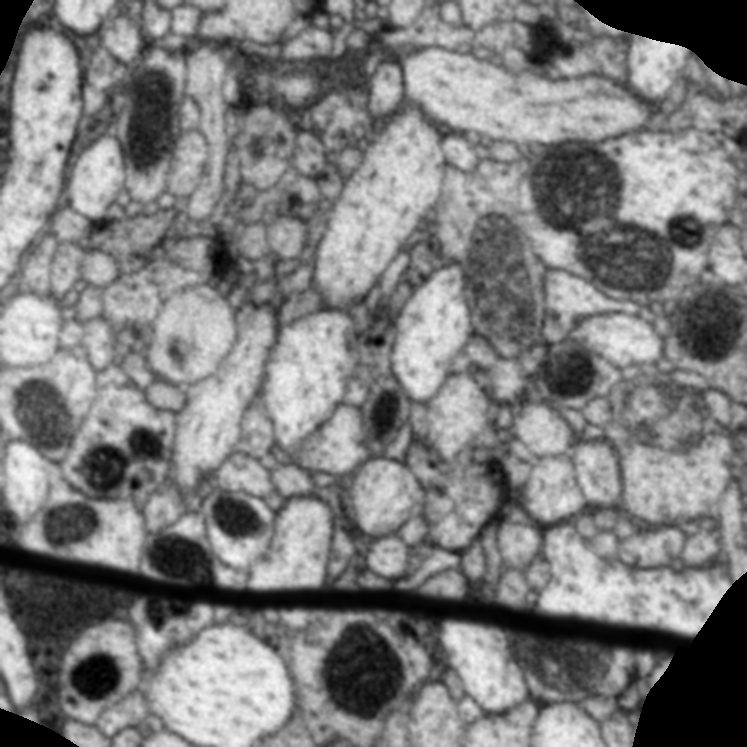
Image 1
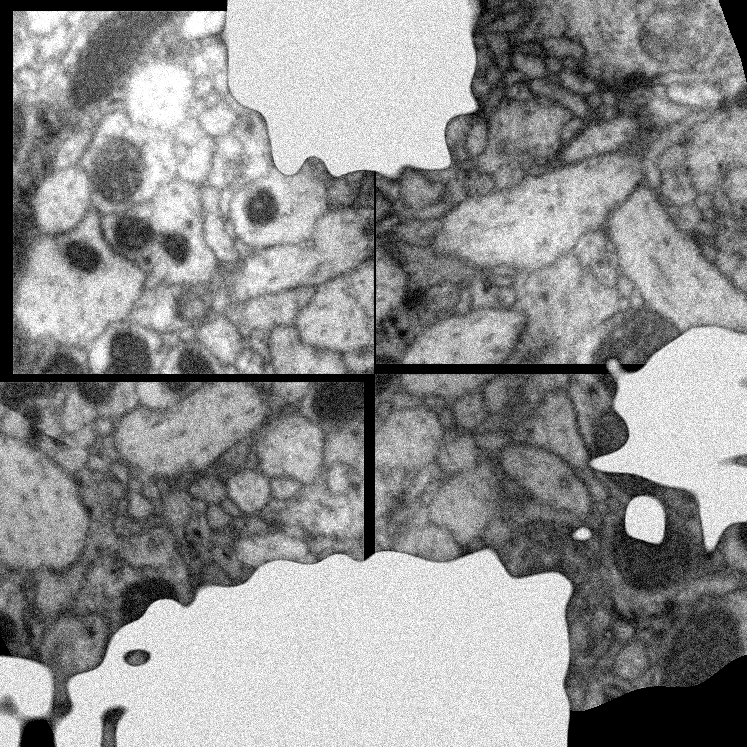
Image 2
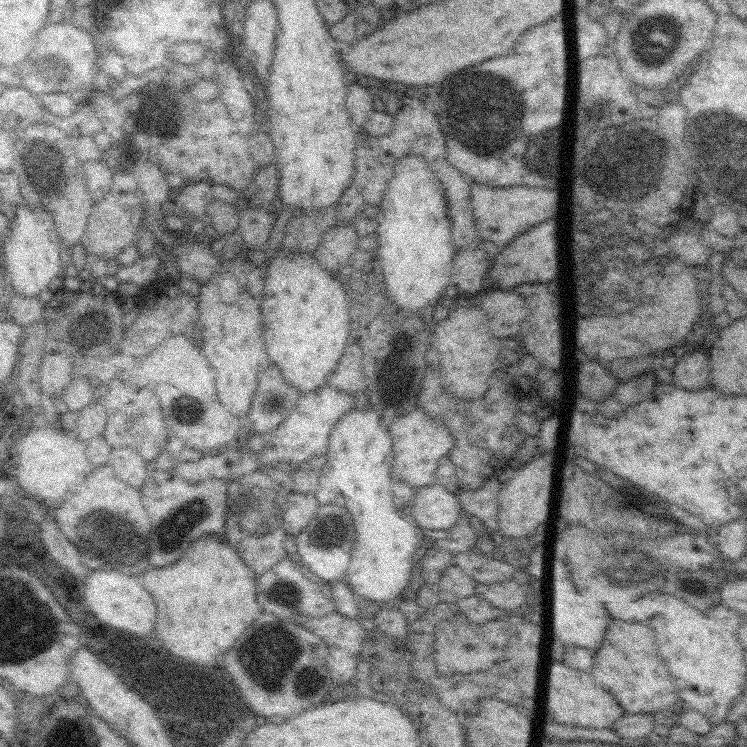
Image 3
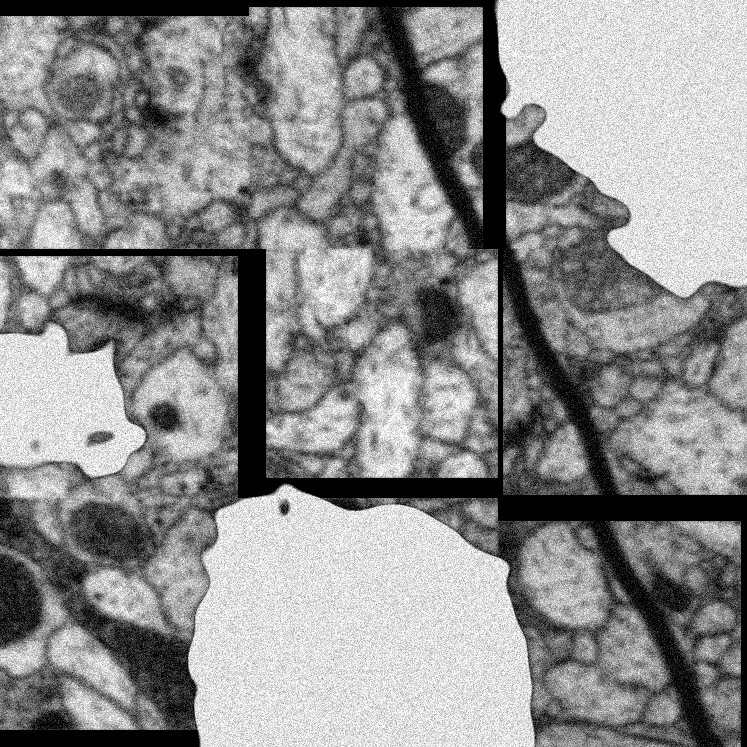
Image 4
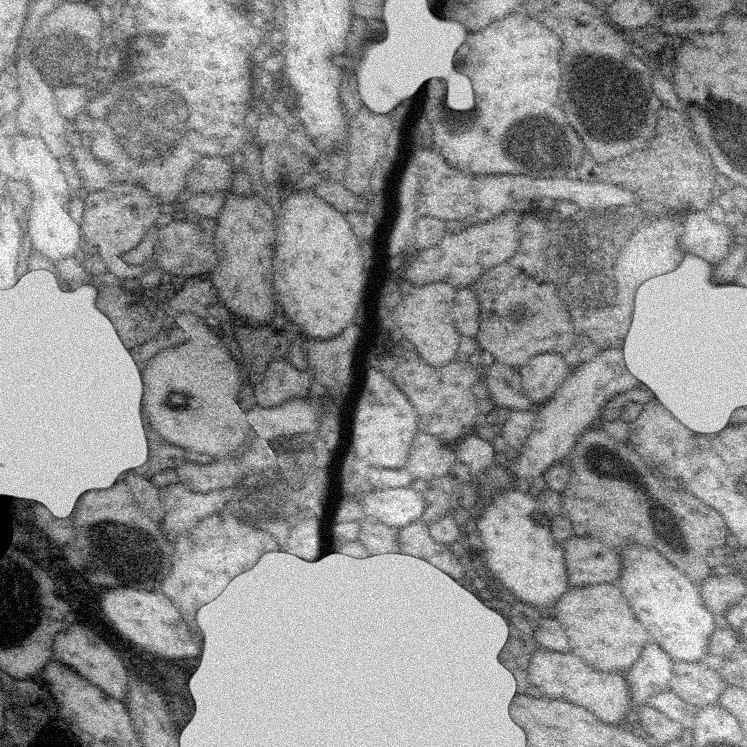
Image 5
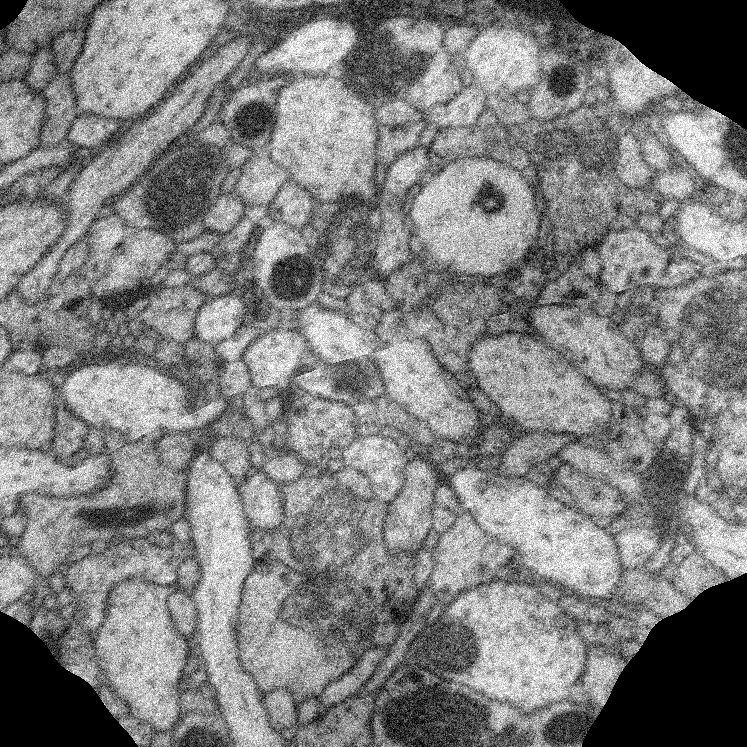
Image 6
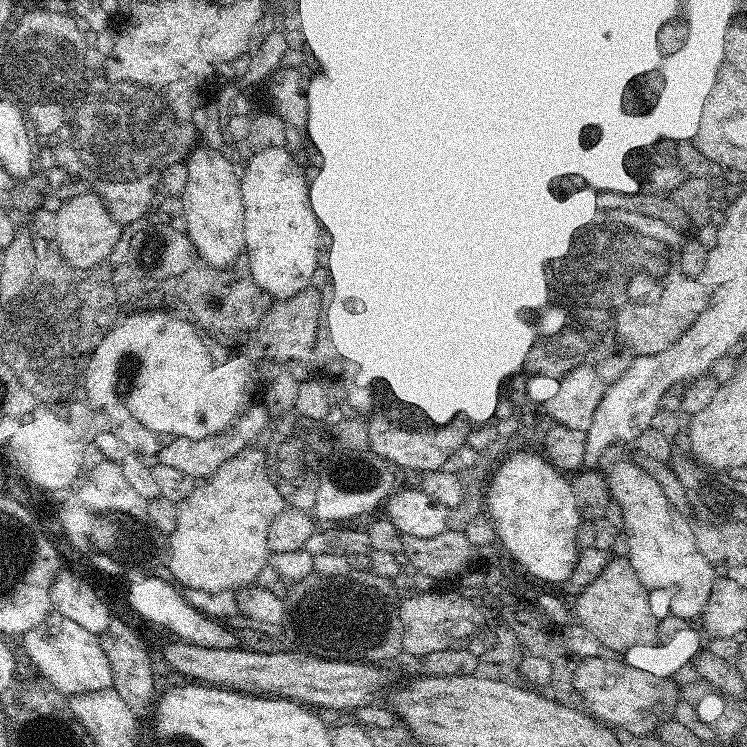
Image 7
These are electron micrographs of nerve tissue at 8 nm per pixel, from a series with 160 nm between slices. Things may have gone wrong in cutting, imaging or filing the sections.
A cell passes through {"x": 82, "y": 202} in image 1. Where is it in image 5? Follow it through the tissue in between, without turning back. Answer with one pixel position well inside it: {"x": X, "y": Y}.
{"x": 56, "y": 219}

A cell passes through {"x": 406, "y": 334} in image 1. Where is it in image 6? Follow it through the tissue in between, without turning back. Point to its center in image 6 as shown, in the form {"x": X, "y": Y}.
{"x": 556, "y": 542}

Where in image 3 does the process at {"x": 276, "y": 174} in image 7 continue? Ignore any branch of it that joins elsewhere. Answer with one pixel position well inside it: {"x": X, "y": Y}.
{"x": 305, "y": 318}

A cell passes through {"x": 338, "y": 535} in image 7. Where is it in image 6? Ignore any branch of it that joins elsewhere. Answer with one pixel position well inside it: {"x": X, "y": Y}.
{"x": 225, "y": 253}

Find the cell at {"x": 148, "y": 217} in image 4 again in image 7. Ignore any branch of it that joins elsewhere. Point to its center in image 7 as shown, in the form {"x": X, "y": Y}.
{"x": 87, "y": 233}

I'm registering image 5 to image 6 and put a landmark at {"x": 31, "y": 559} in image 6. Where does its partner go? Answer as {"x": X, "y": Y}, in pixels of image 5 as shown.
{"x": 731, "y": 528}

